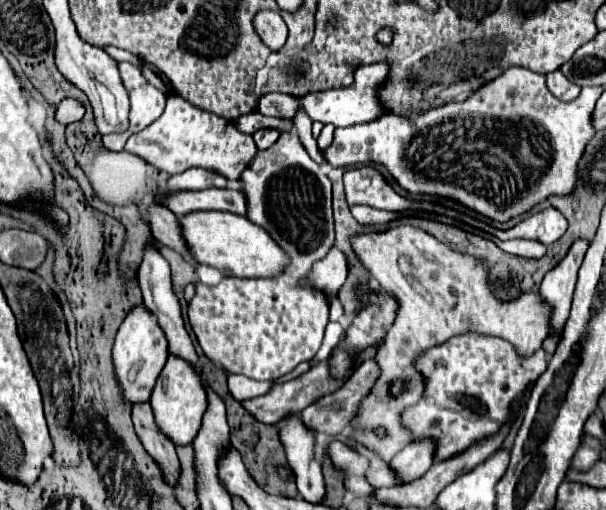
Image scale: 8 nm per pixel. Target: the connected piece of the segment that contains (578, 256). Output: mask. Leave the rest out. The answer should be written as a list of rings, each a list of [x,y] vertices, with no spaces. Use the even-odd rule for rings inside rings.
[[[576,240],[568,254],[544,276],[540,286],[540,296],[552,304],[552,322],[550,332],[562,332],[566,318],[570,314],[572,294],[578,280],[578,270],[582,266],[584,254],[588,250],[588,240]]]

